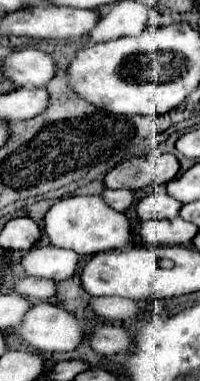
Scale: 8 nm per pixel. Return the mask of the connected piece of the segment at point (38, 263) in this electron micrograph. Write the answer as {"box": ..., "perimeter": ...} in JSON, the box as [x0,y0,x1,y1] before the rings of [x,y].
{"box":[21,246,79,280],"perimeter":[[[33,246],[29,252],[23,254],[21,266],[23,272],[29,276],[67,280],[75,274],[77,262],[79,256],[73,250],[63,250],[55,246],[47,246],[47,248]]]}

